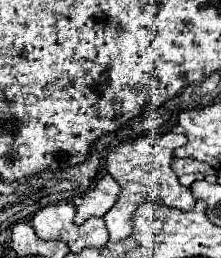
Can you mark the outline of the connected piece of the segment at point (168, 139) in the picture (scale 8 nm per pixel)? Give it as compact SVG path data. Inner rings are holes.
M171 131L171 133L149 133L149 135L143 135L135 141L121 143L115 149L109 151L107 165L105 165L107 173L121 185L121 193L119 193L117 203L103 217L105 225L109 229L109 239L111 241L123 241L123 239L131 237L131 233L133 233L133 225L131 225L133 213L143 203L177 207L177 209L183 209L183 211L193 209L195 199L191 195L191 189L183 187L179 183L179 177L171 169L173 151L177 147L183 147L185 141L187 141L187 137L183 133L175 133L175 131Z

